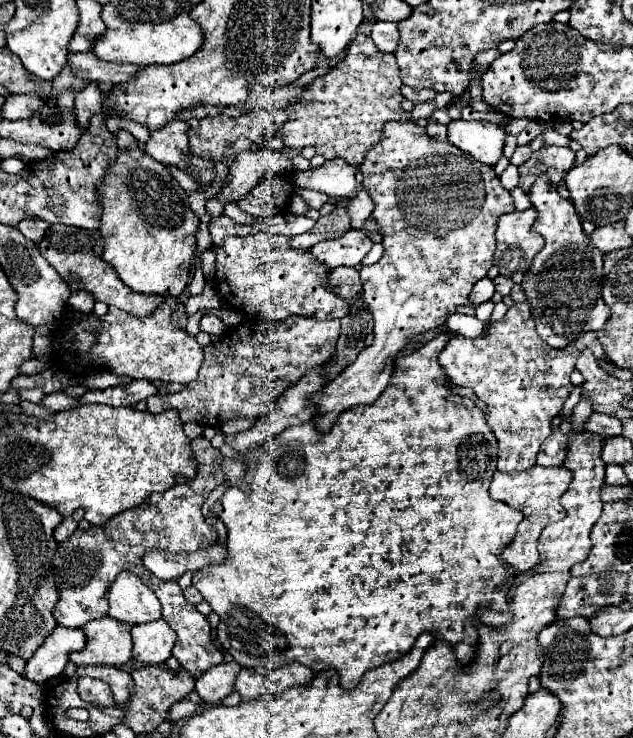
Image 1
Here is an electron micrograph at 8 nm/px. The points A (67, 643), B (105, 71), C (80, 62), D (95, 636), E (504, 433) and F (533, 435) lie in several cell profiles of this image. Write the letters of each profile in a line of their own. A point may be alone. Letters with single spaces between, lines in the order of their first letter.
A
B C
D
E F

